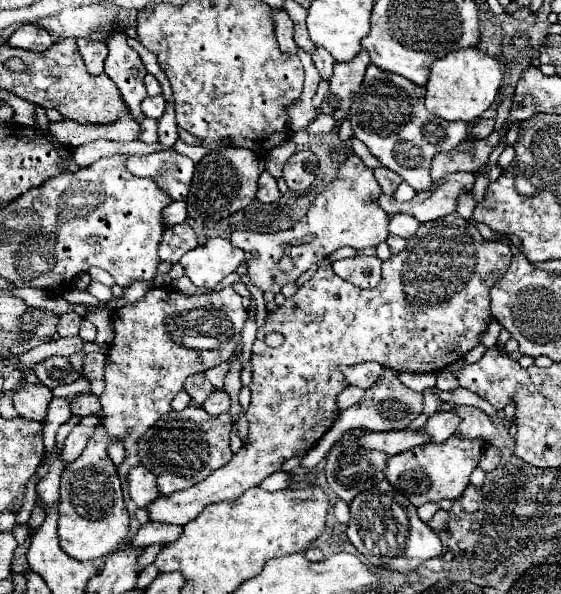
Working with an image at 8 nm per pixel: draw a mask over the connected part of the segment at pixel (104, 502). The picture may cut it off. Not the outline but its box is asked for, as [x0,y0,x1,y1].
[57,425,129,561]

